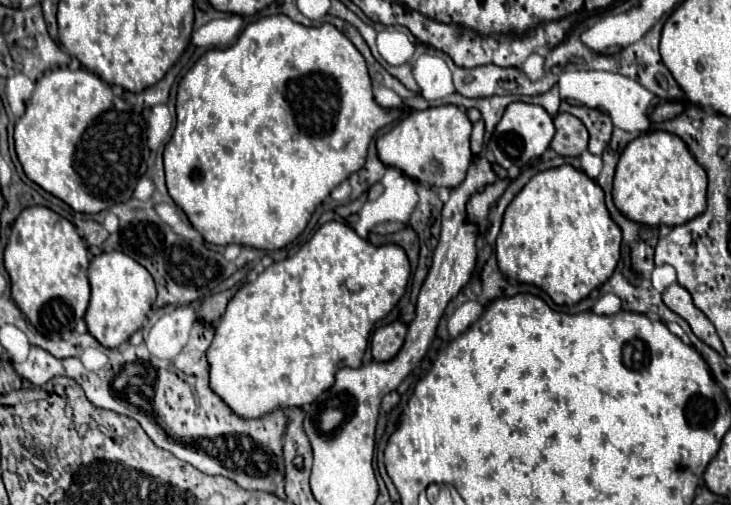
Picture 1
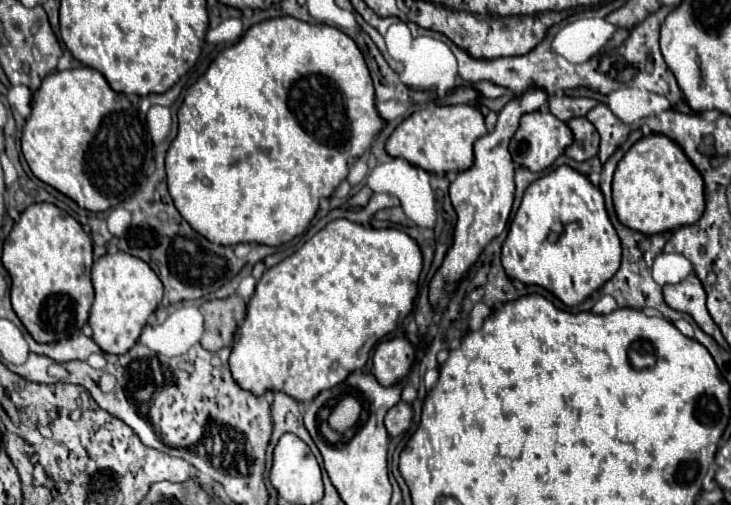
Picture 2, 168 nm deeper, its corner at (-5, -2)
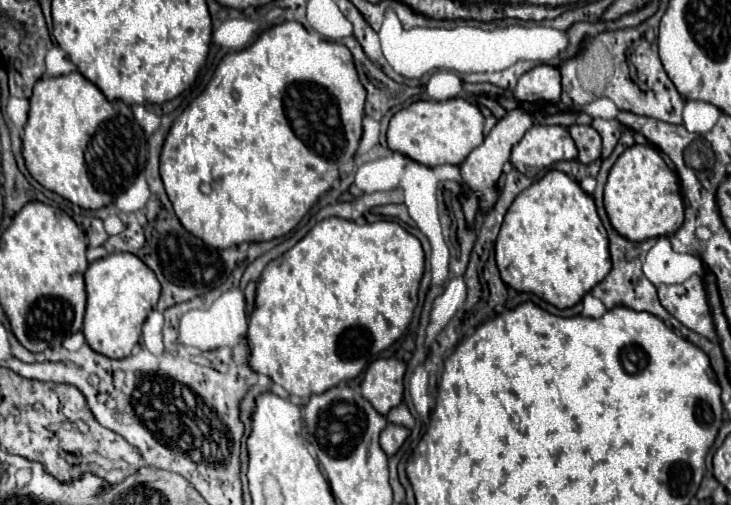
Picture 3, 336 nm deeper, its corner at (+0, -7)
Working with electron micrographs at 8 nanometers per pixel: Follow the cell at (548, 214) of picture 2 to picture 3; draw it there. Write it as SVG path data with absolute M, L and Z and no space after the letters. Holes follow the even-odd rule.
M550 170L530 188L526 188L506 212L502 230L496 240L496 264L502 280L524 292L534 292L544 302L554 304L556 308L570 308L582 300L600 280L604 280L612 268L610 250L608 250L608 234L598 218L596 204L592 196L588 196L578 182L568 178L568 174Z

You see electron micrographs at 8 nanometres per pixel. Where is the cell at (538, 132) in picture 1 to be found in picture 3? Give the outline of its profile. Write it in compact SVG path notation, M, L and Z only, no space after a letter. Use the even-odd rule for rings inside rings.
M532 126L512 148L510 162L526 176L536 176L560 160L574 160L576 146L564 126Z

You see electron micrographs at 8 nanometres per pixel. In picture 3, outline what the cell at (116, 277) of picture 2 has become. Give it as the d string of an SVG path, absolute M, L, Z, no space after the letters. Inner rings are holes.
M114 252L92 262L84 274L84 280L87 302L82 332L86 336L86 344L106 358L128 356L140 340L146 316L158 302L160 282L140 258L128 252Z

